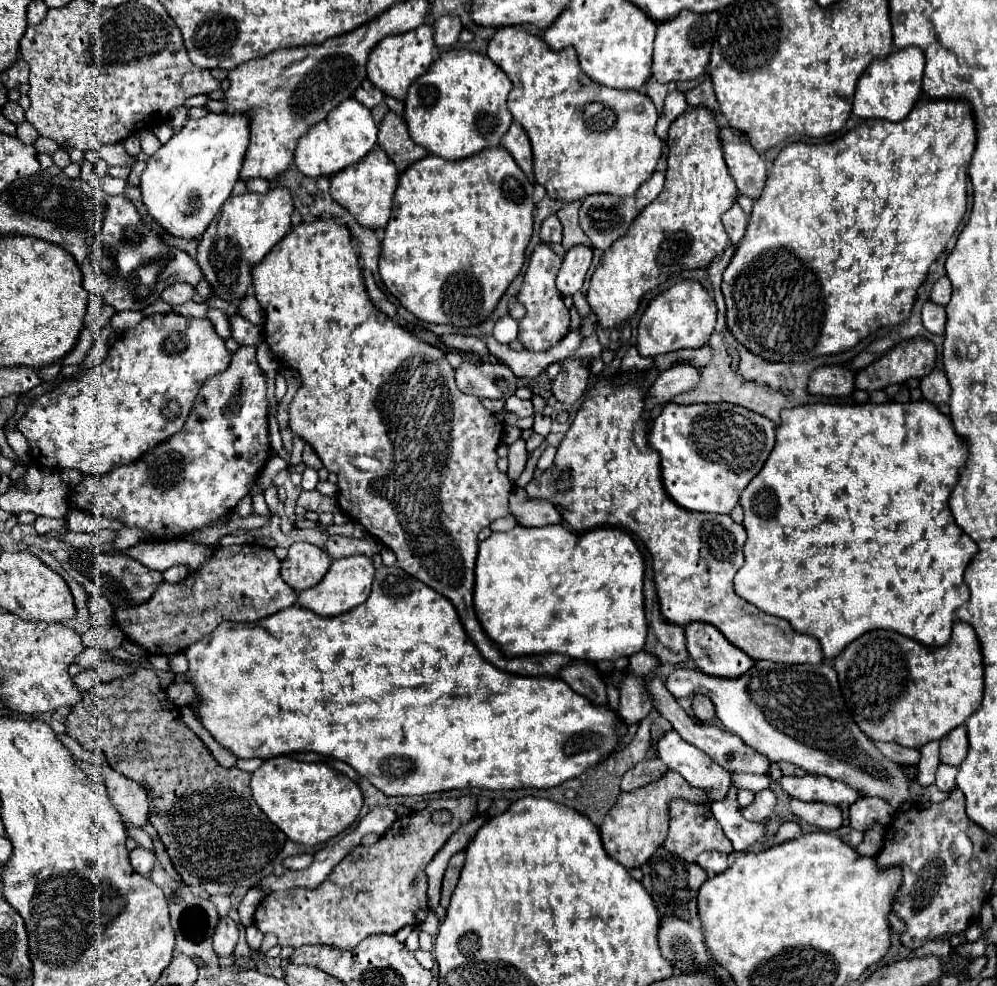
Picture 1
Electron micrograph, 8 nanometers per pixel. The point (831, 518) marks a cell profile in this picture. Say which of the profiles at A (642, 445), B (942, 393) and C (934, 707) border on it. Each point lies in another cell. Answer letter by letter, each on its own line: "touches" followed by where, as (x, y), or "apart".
A: touches (767, 612)
B: touches (930, 401)
C: touches (900, 634)

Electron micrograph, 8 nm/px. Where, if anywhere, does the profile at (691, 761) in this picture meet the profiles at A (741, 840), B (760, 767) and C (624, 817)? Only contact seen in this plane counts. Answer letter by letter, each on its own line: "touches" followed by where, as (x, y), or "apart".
A: touches (725, 796)
B: touches (703, 751)
C: touches (691, 784)

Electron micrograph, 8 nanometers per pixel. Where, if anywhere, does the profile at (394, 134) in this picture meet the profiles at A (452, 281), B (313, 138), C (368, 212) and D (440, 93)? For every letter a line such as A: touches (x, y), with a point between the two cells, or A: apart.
A: touches (412, 163)
B: touches (376, 135)
C: touches (389, 157)
D: touches (412, 137)

